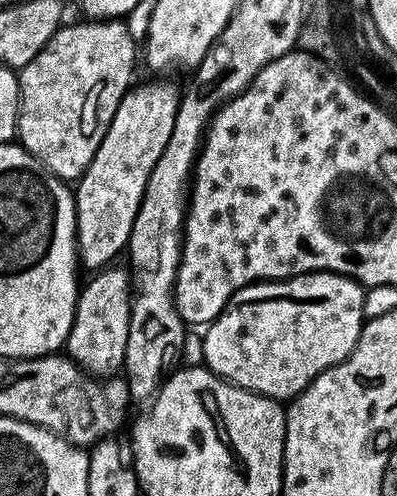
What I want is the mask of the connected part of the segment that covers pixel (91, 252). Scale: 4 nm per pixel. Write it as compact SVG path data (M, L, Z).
M171 80L151 81L155 82L132 85L121 104L117 104L117 112L113 112L113 120L89 168L73 190L75 245L80 263L87 265L91 272L104 269L118 259L115 258L118 254L124 253L137 208L141 208L141 196L145 196L145 184L149 184L149 172L153 172L153 164L165 152L165 144L173 132L173 120L177 120L180 87L167 82Z

